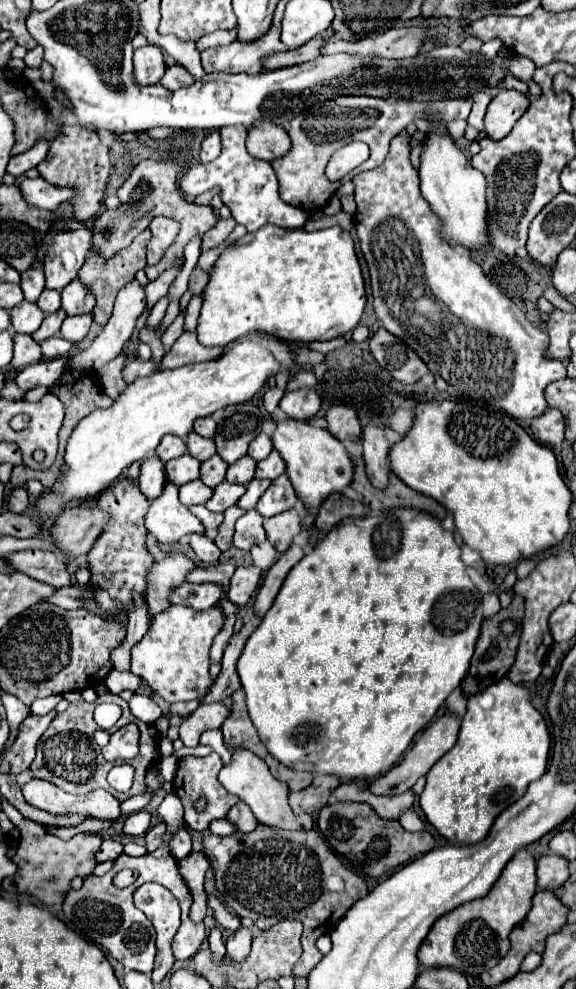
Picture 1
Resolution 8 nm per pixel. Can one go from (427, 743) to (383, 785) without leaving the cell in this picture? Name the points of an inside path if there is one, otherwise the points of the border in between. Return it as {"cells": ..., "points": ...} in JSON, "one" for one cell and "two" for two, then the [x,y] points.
{"cells":"one","points":[[407,766]]}

